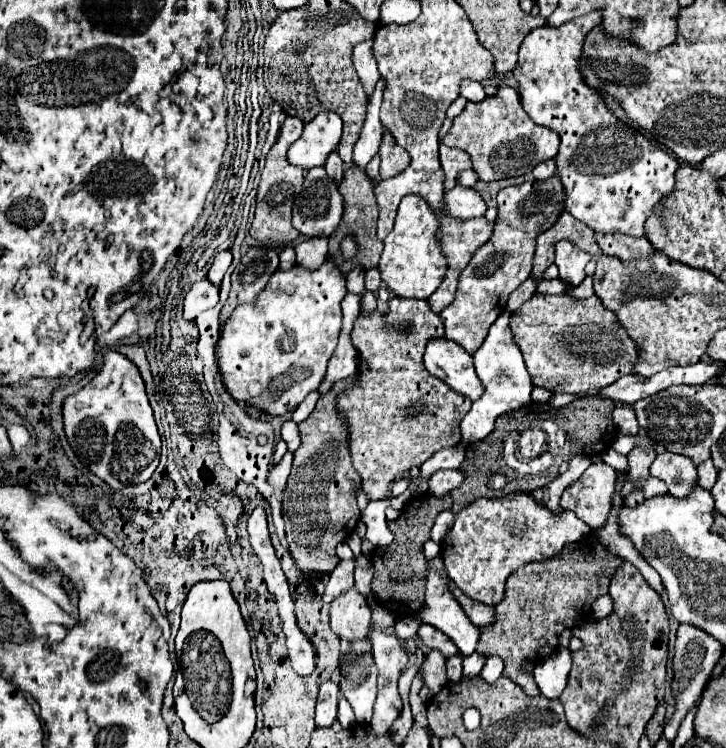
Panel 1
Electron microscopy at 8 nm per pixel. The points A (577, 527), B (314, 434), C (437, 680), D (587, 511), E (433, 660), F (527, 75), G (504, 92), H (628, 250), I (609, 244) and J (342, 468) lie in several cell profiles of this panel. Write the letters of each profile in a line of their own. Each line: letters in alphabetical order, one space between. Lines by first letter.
A
B J
C E
D
F
G
H I

